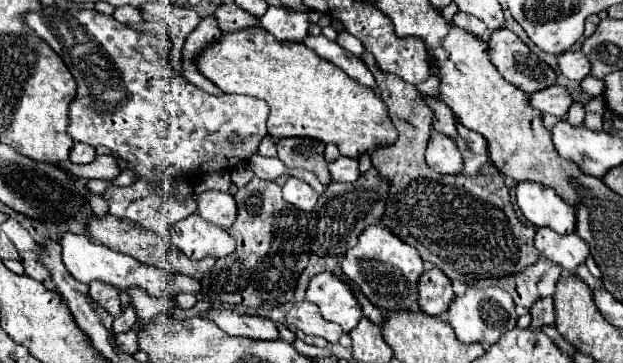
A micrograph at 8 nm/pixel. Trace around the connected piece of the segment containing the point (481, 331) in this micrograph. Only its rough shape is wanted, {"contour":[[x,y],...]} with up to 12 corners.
{"contour":[[500,287],[454,297],[448,321],[462,343],[494,345],[516,327]]}

